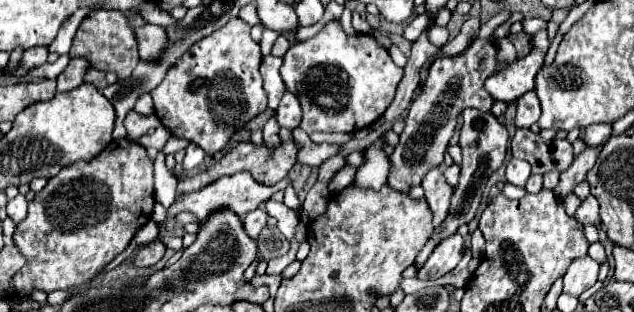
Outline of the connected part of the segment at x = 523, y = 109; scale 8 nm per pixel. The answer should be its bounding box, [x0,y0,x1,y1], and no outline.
[515,91,541,127]

